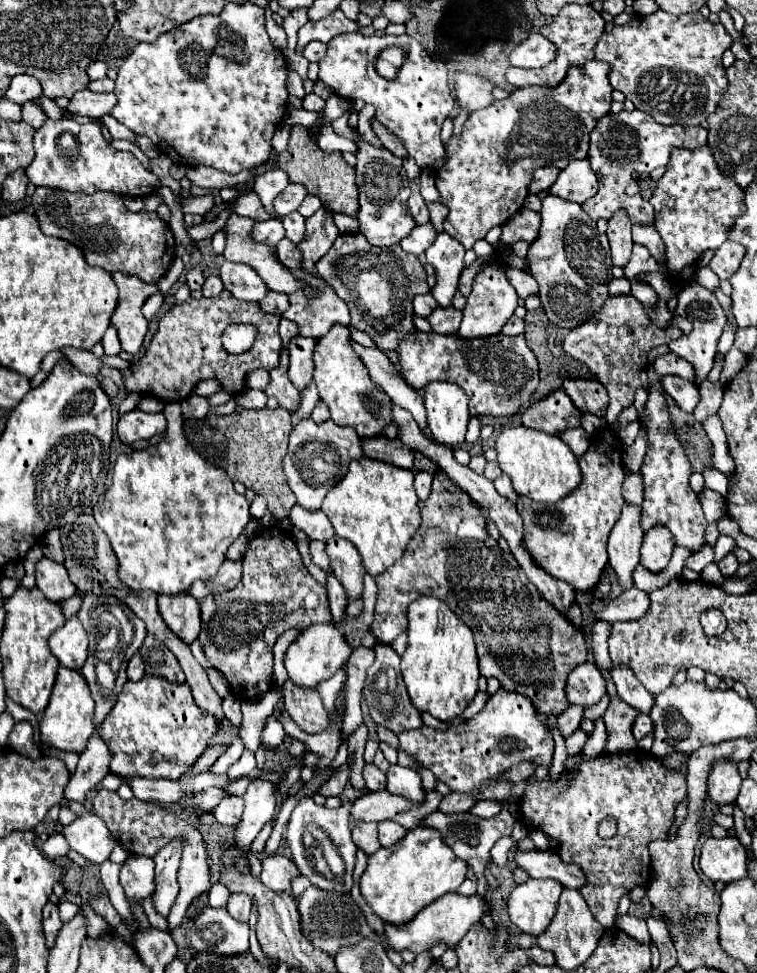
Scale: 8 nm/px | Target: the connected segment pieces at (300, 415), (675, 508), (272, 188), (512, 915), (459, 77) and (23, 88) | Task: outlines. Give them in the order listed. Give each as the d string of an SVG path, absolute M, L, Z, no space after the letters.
M311 381L311 383L307 385L307 391L303 391L303 393L301 393L301 403L299 405L299 409L297 409L295 413L291 414L293 427L301 419L307 418L311 415L313 407L317 405L317 401L319 401L319 391L317 391L317 387L315 387L315 381Z
M655 383L649 387L649 401L645 405L645 415L643 421L647 425L647 455L641 465L643 481L645 481L645 501L641 505L641 525L643 531L651 529L653 525L661 523L671 529L675 537L675 545L689 547L693 551L699 551L703 545L703 535L707 521L701 511L701 503L697 499L697 493L689 487L689 477L691 477L691 463L679 443L679 439L673 433L671 421L667 413L667 403L663 399L663 389L661 383Z
M277 167L277 169L259 175L259 177L255 179L255 187L253 187L253 191L261 197L263 207L267 209L267 213L273 215L273 211L275 211L275 207L273 207L273 199L275 199L287 185L289 185L289 177L287 177L287 173L285 173L283 169Z
M529 879L509 895L509 919L523 933L541 935L551 925L563 885L553 879Z
M457 71L455 75L455 95L461 107L467 107L469 111L475 111L479 107L487 107L493 103L491 99L491 89L493 85L485 79L479 79L477 75L471 75L467 71Z
M17 75L15 79L11 79L11 85L5 93L5 97L17 105L23 105L25 101L33 101L39 95L41 95L41 85L31 75Z

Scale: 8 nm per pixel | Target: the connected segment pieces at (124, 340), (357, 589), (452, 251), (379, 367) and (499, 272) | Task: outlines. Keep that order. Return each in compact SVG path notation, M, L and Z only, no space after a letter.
M113 273L113 279L119 287L119 307L115 309L111 323L119 331L121 349L137 355L149 331L149 321L143 317L141 307L149 295L159 291L159 287L155 283L143 283L127 273Z
M333 537L325 543L325 551L331 559L331 571L341 581L347 603L361 599L363 593L363 567L359 563L359 553L355 551L353 543L347 543L347 539Z
M443 231L441 235L437 235L435 243L429 247L429 251L425 251L425 255L427 255L427 263L437 269L437 285L431 289L431 295L435 297L439 307L451 307L451 299L457 291L463 271L465 249L456 239Z
M351 341L351 347L359 355L359 359L367 365L371 379L393 399L395 405L407 409L413 415L413 419L419 423L419 427L425 429L427 417L425 417L423 395L417 391L411 391L411 387L407 387L407 383L397 373L395 365L389 361L389 357L377 347L363 347L355 341Z
M495 249L491 259L483 265L483 269L477 273L475 283L473 283L473 291L467 297L467 305L463 309L463 321L461 327L457 331L457 335L463 337L487 337L487 335L497 335L501 331L501 327L507 323L507 319L513 315L513 311L517 309L517 291L511 287L511 283L507 281L507 261L503 259L505 249Z

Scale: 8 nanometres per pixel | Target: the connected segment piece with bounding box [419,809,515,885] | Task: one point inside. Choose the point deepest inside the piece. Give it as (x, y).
(473, 841)

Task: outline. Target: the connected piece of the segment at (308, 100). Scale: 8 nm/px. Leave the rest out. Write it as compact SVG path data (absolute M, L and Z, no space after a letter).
M309 93L309 95L305 95L305 99L303 99L303 109L307 109L307 111L315 111L315 113L321 113L321 111L325 109L325 101L323 101L319 95Z

